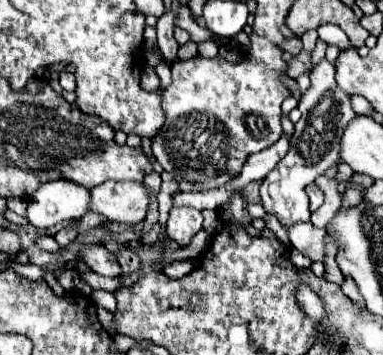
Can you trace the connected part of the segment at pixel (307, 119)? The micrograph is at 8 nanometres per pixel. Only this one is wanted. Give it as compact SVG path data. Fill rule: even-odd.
M323 58L311 72L311 88L301 96L299 110L301 120L295 124L295 134L289 140L289 150L285 158L265 176L261 184L261 200L269 214L277 216L283 226L299 224L299 220L309 220L309 198L305 186L311 184L329 166L339 162L341 136L347 122L355 116L351 108L349 94L345 94L335 82L335 66Z

